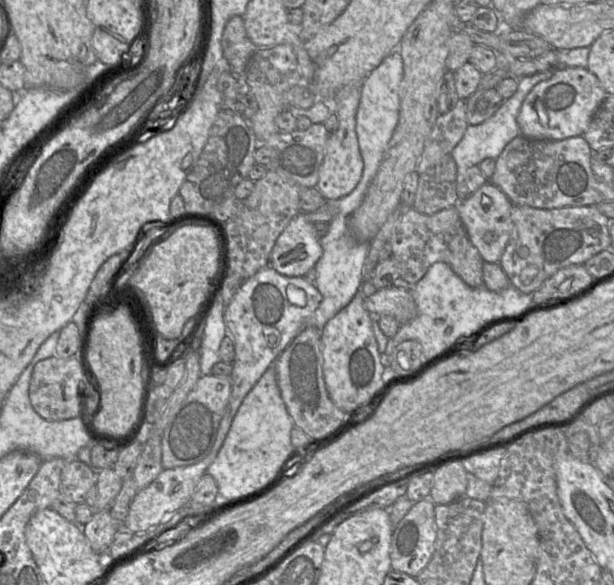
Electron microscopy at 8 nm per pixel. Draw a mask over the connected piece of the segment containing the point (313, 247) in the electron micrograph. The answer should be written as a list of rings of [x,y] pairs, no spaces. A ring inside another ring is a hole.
[[[298,213],[277,238],[270,254],[270,266],[287,277],[303,277],[314,268],[323,249],[314,223]]]

